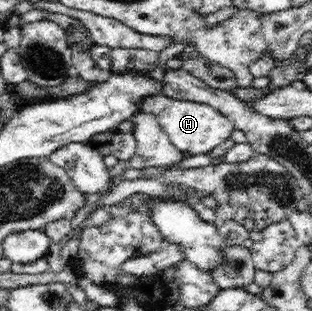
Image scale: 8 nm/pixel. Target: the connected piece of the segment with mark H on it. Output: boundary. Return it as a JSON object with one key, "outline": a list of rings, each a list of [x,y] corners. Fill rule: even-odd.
{"outline":[[[163,93],[143,98],[141,110],[152,114],[158,120],[158,124],[175,147],[191,155],[211,152],[215,146],[230,138],[235,130],[233,121],[216,108],[191,100],[177,100]]]}

